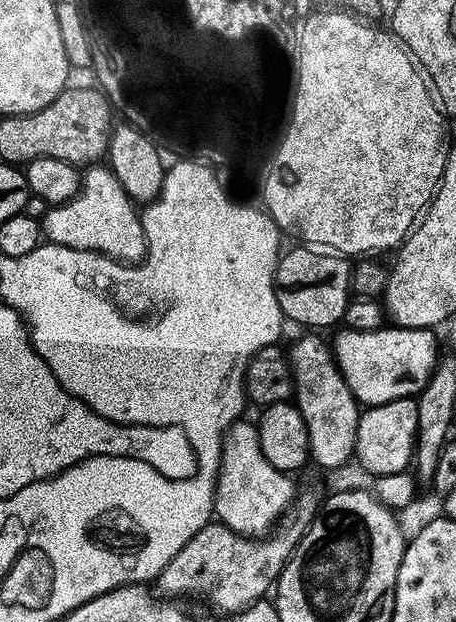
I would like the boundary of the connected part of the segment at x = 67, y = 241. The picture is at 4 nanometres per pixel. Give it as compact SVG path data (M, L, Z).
M103 163L86 166L81 173L79 192L64 205L50 206L41 224L44 238L52 245L104 253L106 257L124 263L138 263L147 254L140 210L136 202L127 196L114 171Z

